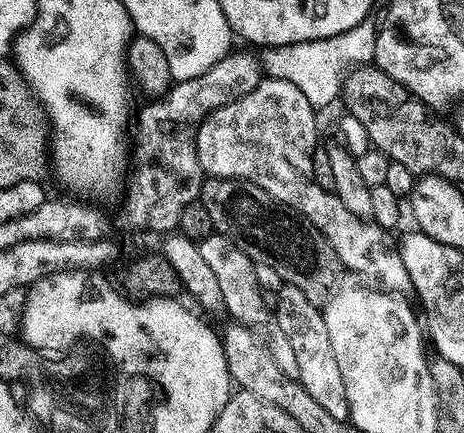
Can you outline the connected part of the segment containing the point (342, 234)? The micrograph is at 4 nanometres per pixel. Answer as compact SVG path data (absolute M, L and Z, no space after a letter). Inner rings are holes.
M267 76L248 95L212 111L202 120L198 128L198 158L203 174L212 177L237 177L251 186L257 187L267 198L277 204L289 207L295 214L311 221L321 233L332 243L332 251L342 261L347 270L367 277L367 282L373 283L386 293L393 293L403 299L414 297L412 278L404 267L404 259L398 253L398 241L395 234L388 229L382 229L372 219L357 217L340 203L335 193L324 191L320 183L312 175L312 155L319 148L318 121L314 118L315 106L304 99L304 91L294 83Z

